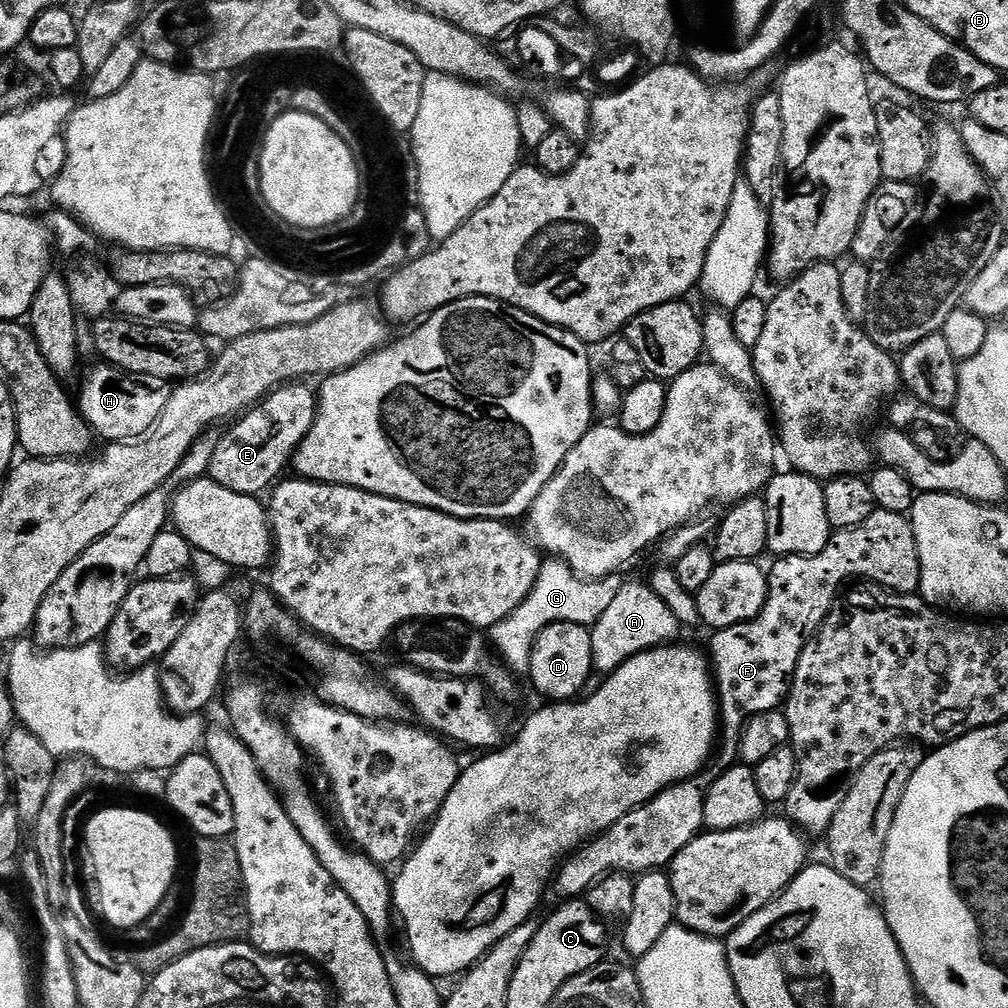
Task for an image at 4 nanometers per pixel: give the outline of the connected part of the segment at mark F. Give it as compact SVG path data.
M837 531L829 548L822 550L815 558L793 556L787 563L777 563L780 565L773 572L767 573L768 597L759 614L744 624L735 624L711 633L710 668L714 673L714 687L718 693L723 739L725 736L732 742L739 741L744 725L752 716L775 712L788 699L788 689L798 666L798 658L814 633L820 629L822 621L832 611L833 603L837 599L836 591L844 580L844 543L848 536L847 531Z

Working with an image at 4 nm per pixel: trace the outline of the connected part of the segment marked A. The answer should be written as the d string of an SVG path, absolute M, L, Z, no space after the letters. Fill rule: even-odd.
M621 583L614 602L606 609L606 614L598 618L596 624L591 625L592 634L592 667L597 673L611 674L618 666L622 666L630 658L649 648L668 646L679 632L682 625L674 614L670 614L670 606L654 594L654 590L647 583L628 584Z

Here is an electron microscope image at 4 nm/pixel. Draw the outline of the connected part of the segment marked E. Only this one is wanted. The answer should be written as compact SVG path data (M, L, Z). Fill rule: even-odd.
M304 382L283 385L237 419L214 450L211 479L217 480L224 488L233 488L247 496L267 493L284 474L284 468L287 469L297 447L316 420L318 398L306 385Z

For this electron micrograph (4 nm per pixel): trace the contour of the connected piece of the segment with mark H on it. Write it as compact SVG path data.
M100 362L92 367L96 366L97 368L92 368L85 374L84 381L80 384L80 400L78 396L78 411L92 427L93 433L99 439L101 436L104 442L131 442L147 436L164 410L165 393L160 393L156 388L147 388L144 385L147 383L133 378L129 373L107 362Z

